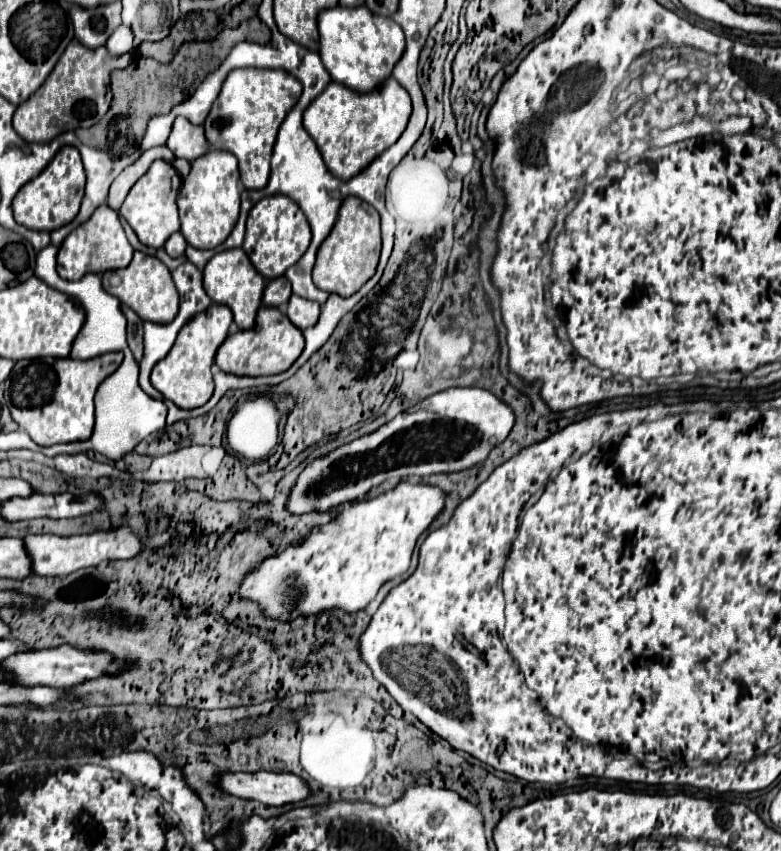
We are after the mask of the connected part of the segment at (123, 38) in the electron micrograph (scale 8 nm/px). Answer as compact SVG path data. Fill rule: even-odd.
M118 26L116 30L114 30L114 34L108 38L108 42L106 42L106 48L112 52L112 54L124 54L124 52L128 52L130 48L132 48L132 42L134 42L134 34L132 34L132 30L128 28L128 26Z

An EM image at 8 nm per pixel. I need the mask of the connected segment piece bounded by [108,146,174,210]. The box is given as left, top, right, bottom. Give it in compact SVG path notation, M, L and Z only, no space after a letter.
M166 146L150 148L150 150L142 152L142 156L140 156L134 164L130 164L130 166L112 182L112 186L110 186L110 196L108 196L108 206L114 208L114 210L118 210L118 208L122 206L124 198L128 196L130 188L148 172L150 164L152 164L154 160L158 160L158 158L162 158L162 160L166 160L166 162L172 162L172 160L174 160L174 154L172 154Z

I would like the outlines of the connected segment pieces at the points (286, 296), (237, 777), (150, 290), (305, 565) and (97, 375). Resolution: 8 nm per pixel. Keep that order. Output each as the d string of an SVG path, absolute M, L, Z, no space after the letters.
M282 276L282 278L274 278L266 284L266 290L264 290L264 304L268 306L282 306L290 300L292 296L292 286L290 282Z
M236 772L220 778L220 788L232 796L258 800L266 806L284 806L304 802L310 786L290 772Z
M134 252L130 266L122 270L110 270L102 274L102 286L108 294L116 296L120 302L128 304L142 320L150 320L156 324L168 324L178 314L178 290L174 286L170 270L152 256L142 252Z
M400 480L392 492L378 498L358 504L344 504L344 512L334 522L314 528L312 536L302 546L288 546L282 554L264 560L262 566L250 572L240 586L240 596L258 602L266 616L278 620L294 620L298 616L318 614L320 610L332 608L342 608L346 612L362 610L374 600L384 582L408 570L417 539L440 514L442 506L444 494L440 488L418 484L414 480Z
M120 352L96 356L92 360L38 358L12 374L12 418L40 446L88 440L94 428L94 394L104 378L122 364Z

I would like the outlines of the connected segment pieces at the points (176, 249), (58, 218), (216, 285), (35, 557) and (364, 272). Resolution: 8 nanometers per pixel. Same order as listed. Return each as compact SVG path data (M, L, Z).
M176 232L176 234L172 234L168 240L166 240L166 244L164 244L164 250L172 256L172 258L180 258L180 256L184 256L184 250L186 250L186 240L184 240L184 236L180 234L180 232Z
M62 146L62 150L58 150L58 154L42 170L42 174L30 180L26 186L22 186L20 192L16 194L12 202L14 220L26 228L46 230L46 232L52 232L72 222L78 214L84 196L84 184L86 184L86 176L84 176L80 152L74 146Z
M242 248L218 252L204 268L204 290L206 290L206 294L216 304L226 304L232 310L234 322L238 324L240 330L248 330L250 326L254 326L256 312L262 304L264 284L266 284L266 280L262 278L262 274L258 274L258 270L254 270L250 258L246 258L246 252Z
M130 526L114 528L108 532L92 532L92 534L80 534L80 536L54 536L54 534L36 534L36 536L26 536L26 550L32 558L32 570L38 576L66 576L72 574L74 570L86 568L86 566L98 566L102 562L112 562L112 560L130 560L142 554L146 544L142 542L140 536L132 532Z
M348 196L340 206L338 220L330 236L318 248L316 264L312 270L314 284L330 294L352 296L374 276L380 258L380 248L382 248L380 214L362 198Z

